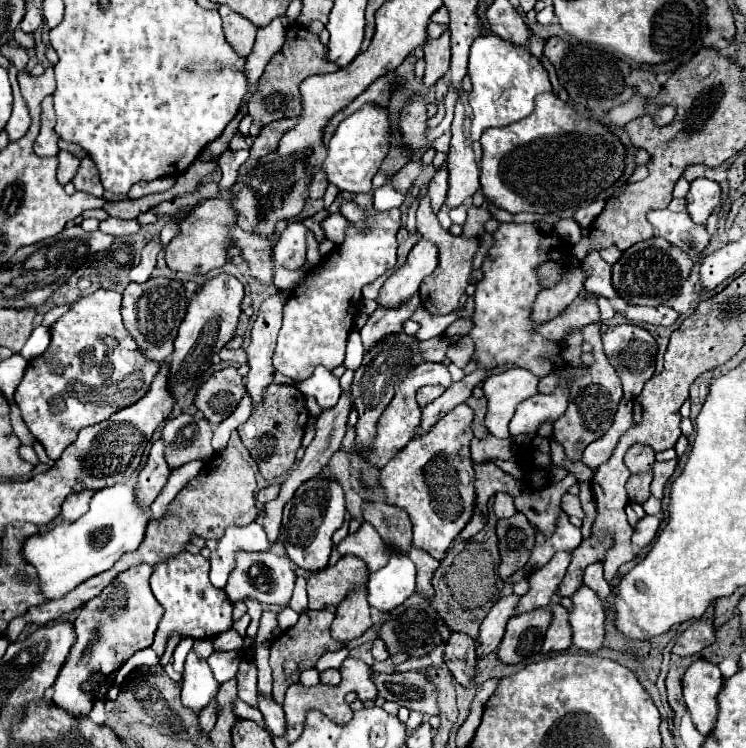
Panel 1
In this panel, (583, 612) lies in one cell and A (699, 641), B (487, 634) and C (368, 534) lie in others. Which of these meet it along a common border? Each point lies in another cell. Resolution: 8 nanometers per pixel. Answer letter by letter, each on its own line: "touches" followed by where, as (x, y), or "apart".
A: apart
B: apart
C: apart

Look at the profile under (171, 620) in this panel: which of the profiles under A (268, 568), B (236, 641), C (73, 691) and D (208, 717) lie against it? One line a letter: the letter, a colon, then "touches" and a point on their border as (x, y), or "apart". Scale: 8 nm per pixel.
A: touches (227, 596)
B: touches (221, 633)
C: touches (158, 603)
D: apart

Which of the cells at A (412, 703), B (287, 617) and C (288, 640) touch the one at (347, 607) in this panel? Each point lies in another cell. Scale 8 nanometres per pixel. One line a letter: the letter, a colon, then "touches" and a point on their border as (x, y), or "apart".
A: apart
B: apart
C: touches (331, 633)

